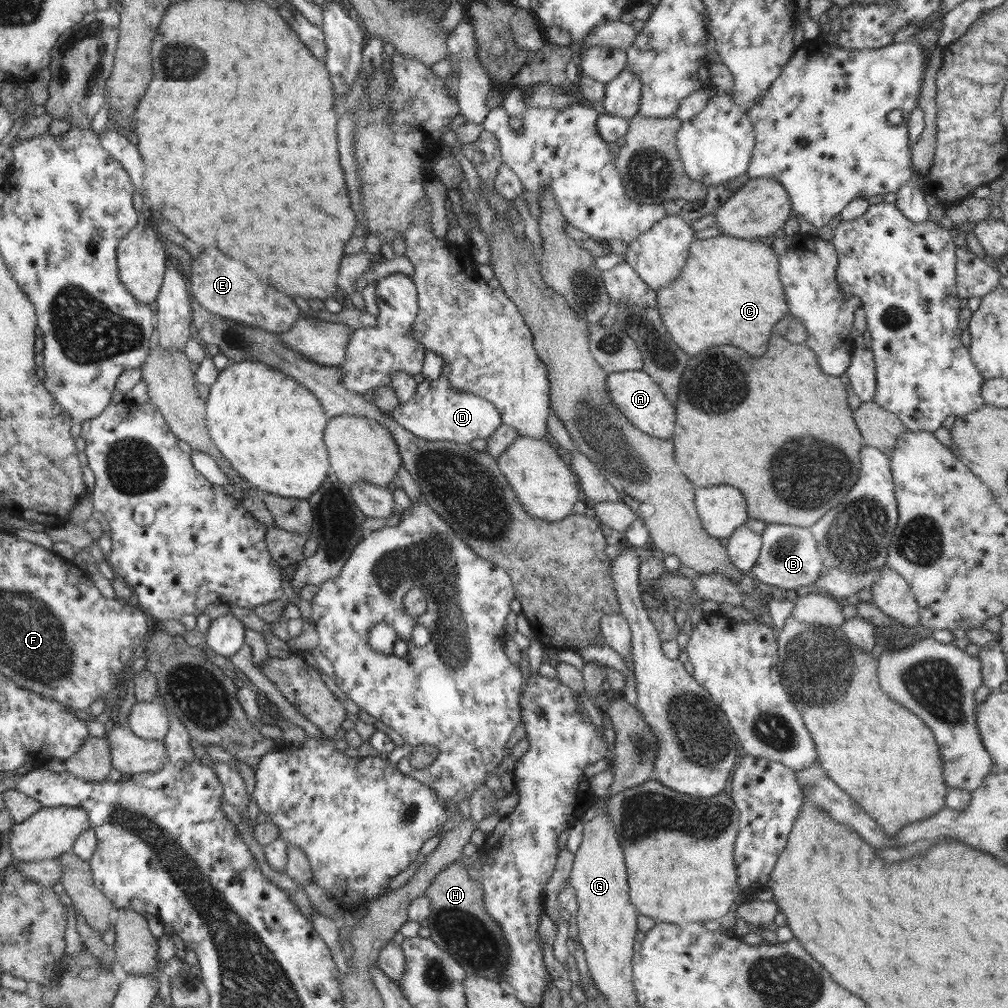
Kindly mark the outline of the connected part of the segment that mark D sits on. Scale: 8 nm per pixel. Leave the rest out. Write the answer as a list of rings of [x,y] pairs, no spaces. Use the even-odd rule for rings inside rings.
[[[443,359],[442,376],[436,380],[419,378],[414,396],[390,413],[391,417],[414,436],[426,440],[451,440],[470,444],[476,438],[487,438],[503,423],[500,413],[489,400],[455,389],[449,381],[450,366]]]

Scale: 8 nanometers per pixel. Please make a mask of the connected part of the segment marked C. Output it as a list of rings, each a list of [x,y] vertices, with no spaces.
[[[722,235],[706,238],[704,240],[693,240],[689,248],[686,264],[680,271],[678,278],[674,279],[667,287],[657,288],[655,293],[657,294],[657,309],[659,310],[664,326],[667,328],[673,341],[676,342],[686,354],[690,354],[690,356],[702,352],[702,346],[704,346],[704,348],[710,348],[710,346],[718,346],[718,344],[732,344],[732,346],[738,346],[738,348],[746,350],[750,356],[762,356],[762,354],[766,352],[766,348],[768,348],[768,336],[770,336],[770,332],[772,332],[772,326],[781,318],[784,318],[789,312],[782,283],[779,279],[778,255],[775,254],[775,250],[768,241],[763,240],[728,238],[728,236]]]

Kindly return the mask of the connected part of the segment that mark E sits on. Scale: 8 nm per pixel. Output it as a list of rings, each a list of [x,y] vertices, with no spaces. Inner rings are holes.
[[[204,248],[202,254],[192,260],[189,278],[195,299],[206,310],[228,320],[278,334],[290,330],[296,319],[300,318],[301,310],[290,296],[262,284],[256,272],[250,272],[250,268],[242,262],[224,256],[216,248]]]

